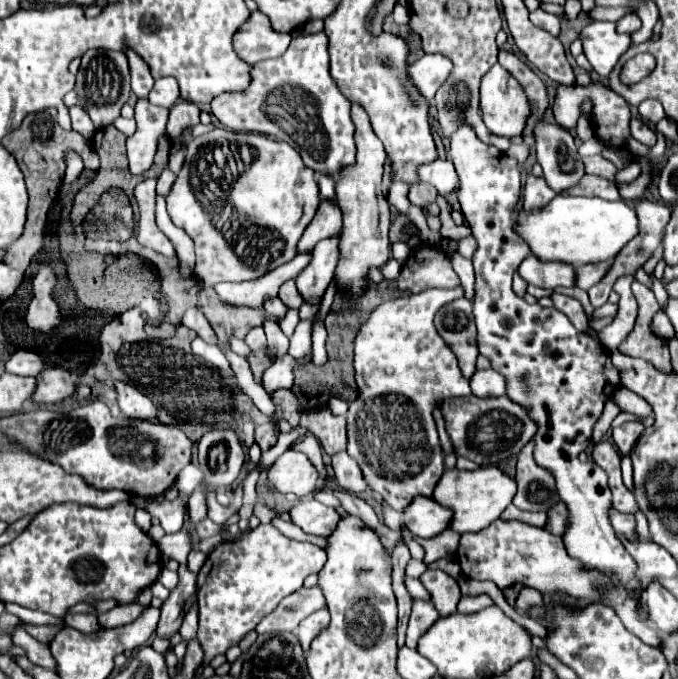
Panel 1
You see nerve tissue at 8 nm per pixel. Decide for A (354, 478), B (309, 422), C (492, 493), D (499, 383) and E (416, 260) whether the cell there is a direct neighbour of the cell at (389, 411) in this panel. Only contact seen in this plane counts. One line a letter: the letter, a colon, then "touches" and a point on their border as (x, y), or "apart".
A: touches (360, 468)
B: touches (346, 433)
C: touches (437, 482)
D: touches (470, 387)
E: touches (431, 287)

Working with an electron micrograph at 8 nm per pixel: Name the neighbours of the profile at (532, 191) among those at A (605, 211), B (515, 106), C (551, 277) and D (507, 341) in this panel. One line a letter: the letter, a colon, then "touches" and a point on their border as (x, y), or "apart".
A: touches (539, 208)
B: apart
C: apart
D: touches (521, 191)

